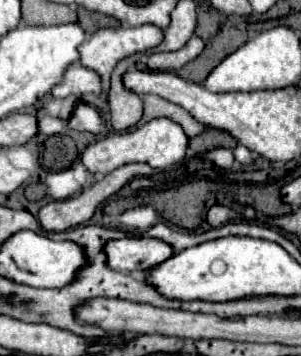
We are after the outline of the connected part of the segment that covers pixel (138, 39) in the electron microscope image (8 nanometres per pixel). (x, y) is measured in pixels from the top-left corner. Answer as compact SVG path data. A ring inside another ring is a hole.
M141 25L141 27L107 27L107 29L97 29L91 39L83 41L83 45L79 47L79 63L87 69L93 69L95 73L99 73L101 77L101 83L103 83L103 91L107 91L110 88L110 78L115 69L115 65L133 55L133 53L139 53L139 51L149 51L153 49L155 45L159 45L159 41L163 39L163 31L161 29L155 29L155 25Z

